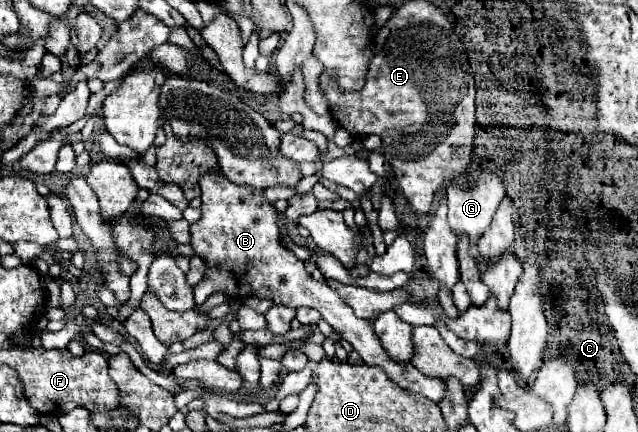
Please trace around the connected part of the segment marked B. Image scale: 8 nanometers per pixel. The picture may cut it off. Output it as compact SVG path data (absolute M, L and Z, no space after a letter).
M206 172L200 178L202 186L202 218L200 222L190 226L190 246L194 252L206 262L206 276L194 288L194 302L202 306L210 294L224 292L228 296L244 298L248 294L272 296L276 304L288 304L292 308L310 306L316 308L322 318L342 334L342 340L350 342L352 348L360 354L360 358L370 366L380 366L388 372L388 376L404 390L412 390L414 394L422 394L428 400L440 404L444 398L446 382L442 378L428 378L412 364L392 362L386 350L380 346L372 324L356 318L352 308L332 290L326 282L318 282L304 270L304 262L300 262L290 250L286 250L278 242L276 228L276 210L264 202L262 190L250 186L238 186L228 182L222 174Z

